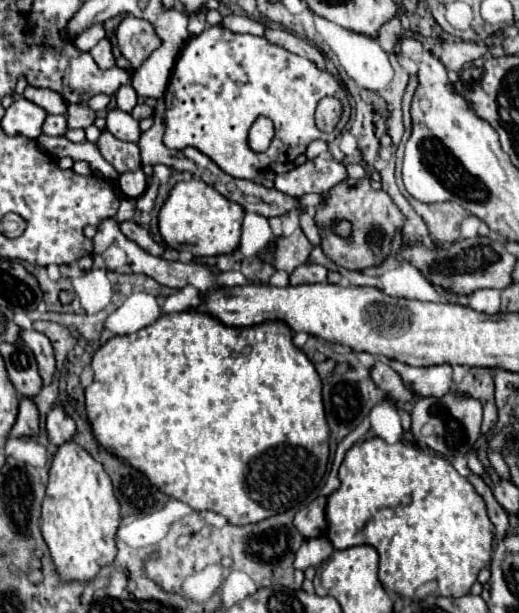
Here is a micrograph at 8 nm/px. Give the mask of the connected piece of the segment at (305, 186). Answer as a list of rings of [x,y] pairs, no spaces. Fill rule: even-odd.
[[[315,157],[287,173],[277,175],[275,189],[291,197],[301,197],[305,193],[327,193],[345,177],[347,173],[343,163],[329,157]]]

